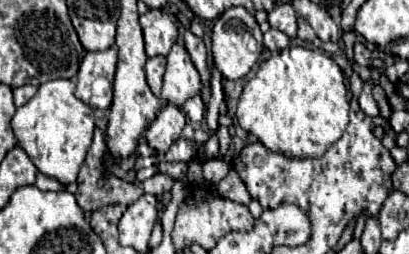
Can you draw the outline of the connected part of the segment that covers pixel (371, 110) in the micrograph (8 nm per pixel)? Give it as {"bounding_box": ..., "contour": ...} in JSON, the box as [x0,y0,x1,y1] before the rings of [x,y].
{"bounding_box":[358,82,380,117],"contour":[[[370,82],[364,83],[358,102],[361,109],[370,117],[376,117],[380,114],[379,108],[372,95],[372,86]]]}

